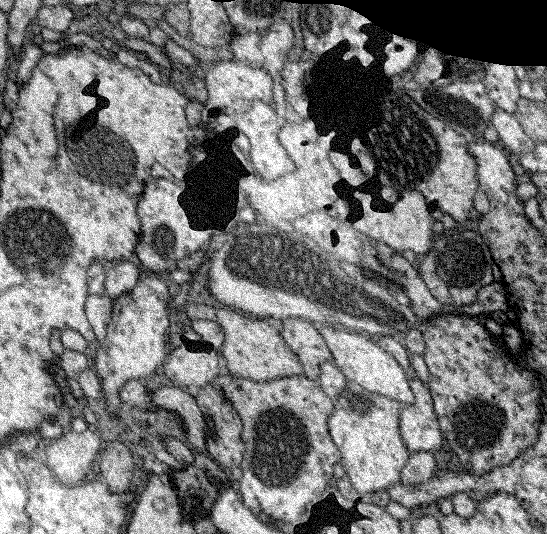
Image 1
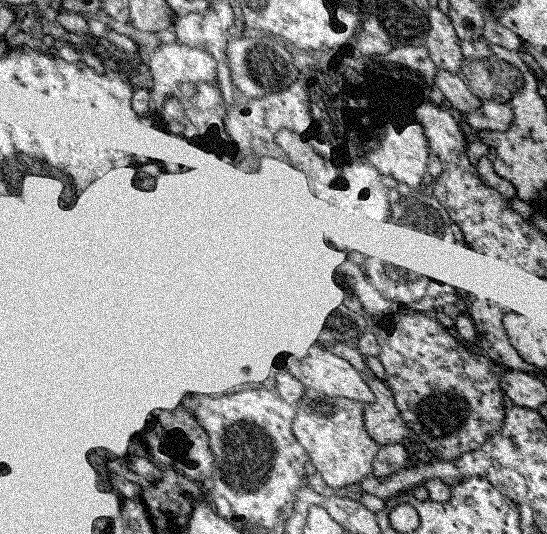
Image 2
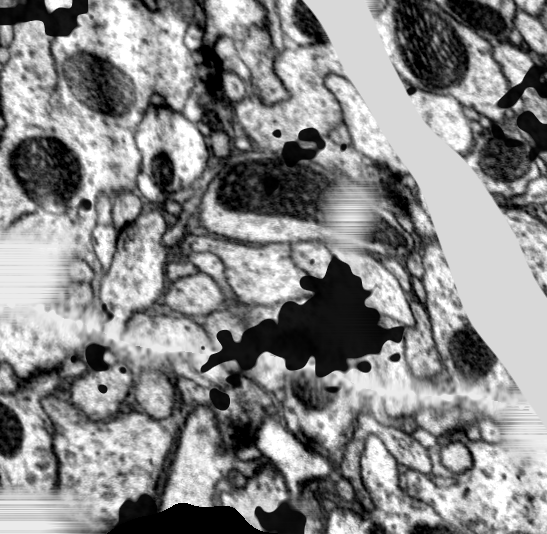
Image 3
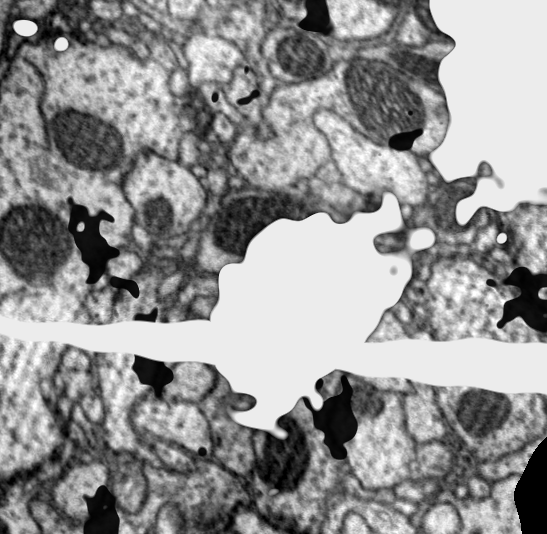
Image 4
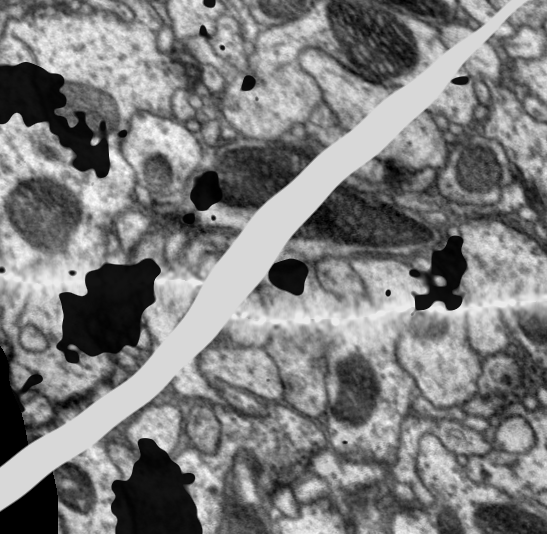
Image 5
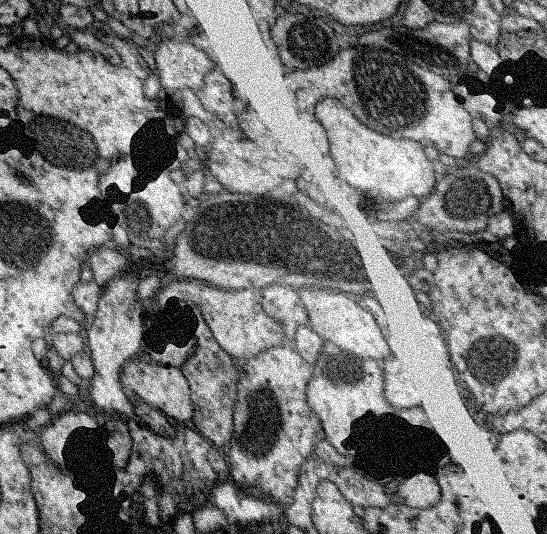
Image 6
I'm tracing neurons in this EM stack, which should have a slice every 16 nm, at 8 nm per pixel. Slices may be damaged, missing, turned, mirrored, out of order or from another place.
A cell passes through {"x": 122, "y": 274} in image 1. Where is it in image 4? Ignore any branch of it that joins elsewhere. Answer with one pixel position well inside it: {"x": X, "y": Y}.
{"x": 122, "y": 267}

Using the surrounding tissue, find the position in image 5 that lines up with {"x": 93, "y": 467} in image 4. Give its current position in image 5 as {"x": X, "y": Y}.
{"x": 165, "y": 410}

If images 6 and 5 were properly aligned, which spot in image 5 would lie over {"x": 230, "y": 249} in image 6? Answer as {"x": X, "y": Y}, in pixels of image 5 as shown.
{"x": 250, "y": 195}

